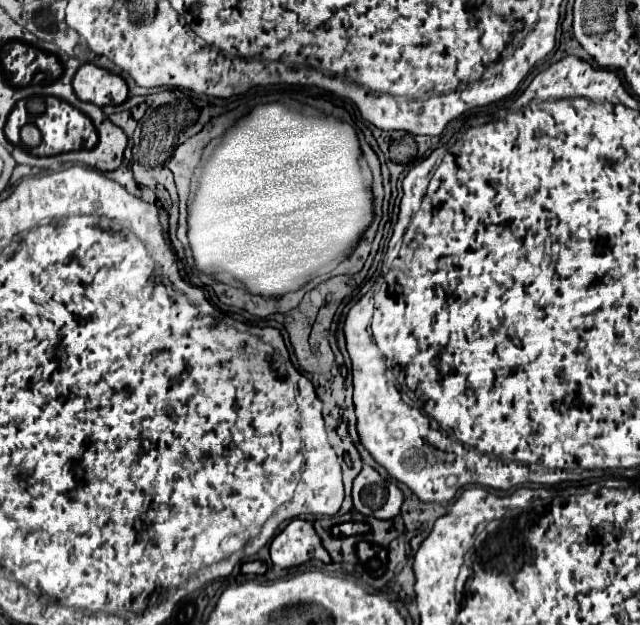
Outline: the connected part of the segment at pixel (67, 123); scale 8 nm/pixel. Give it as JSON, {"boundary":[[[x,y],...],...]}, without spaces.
{"boundary":[[[47,97],[45,105],[47,105],[45,111],[35,117],[35,125],[39,127],[43,141],[41,141],[41,145],[31,149],[33,155],[49,157],[49,155],[59,155],[59,153],[67,153],[67,151],[93,149],[97,145],[97,131],[85,113],[81,113],[79,109],[75,109],[73,105],[69,105],[63,99],[57,99],[57,97]]]}

